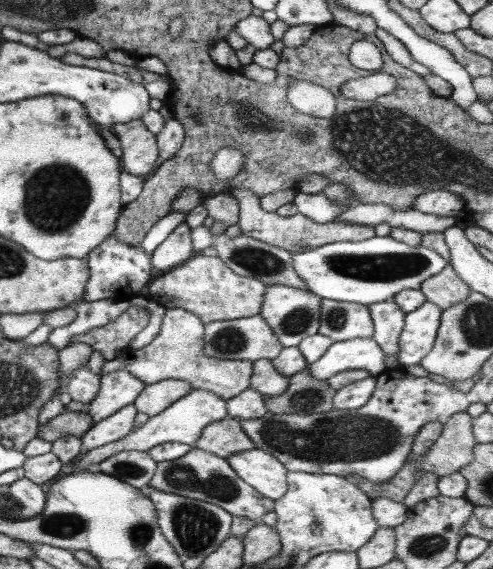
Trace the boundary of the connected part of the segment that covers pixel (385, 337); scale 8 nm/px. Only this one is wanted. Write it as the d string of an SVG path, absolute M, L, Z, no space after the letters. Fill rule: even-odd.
M393 300L369 304L368 307L374 325L372 339L386 355L393 355L396 358L396 368L403 368L398 362L398 346L399 336L405 328L406 312L403 312Z

